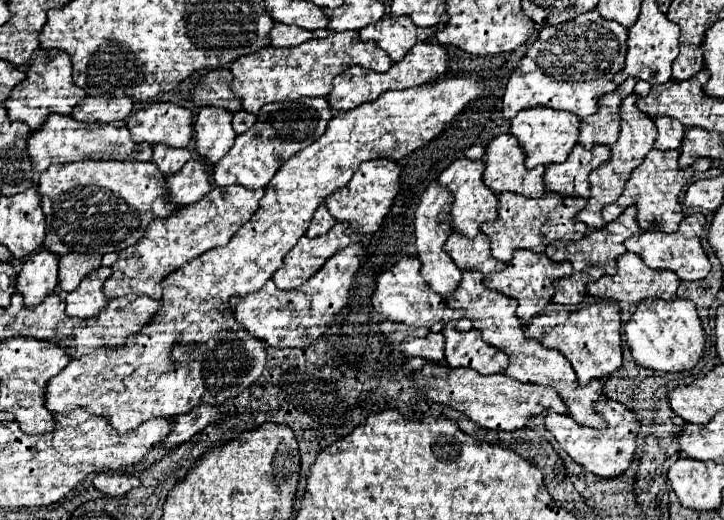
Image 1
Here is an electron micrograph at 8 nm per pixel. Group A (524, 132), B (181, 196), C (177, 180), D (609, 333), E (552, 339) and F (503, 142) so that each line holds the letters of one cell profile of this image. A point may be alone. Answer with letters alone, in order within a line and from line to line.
A
B C
D E
F

